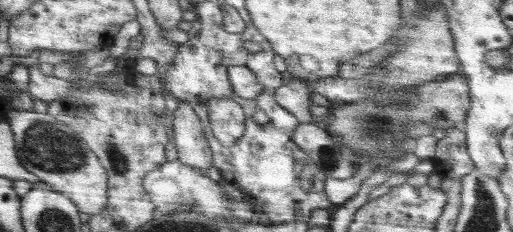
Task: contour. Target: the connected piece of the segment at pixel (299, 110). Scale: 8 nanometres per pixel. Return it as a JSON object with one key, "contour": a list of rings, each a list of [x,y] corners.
{"contour":[[[290,80],[288,84],[283,84],[275,93],[275,101],[295,115],[300,123],[311,123],[313,118],[309,111],[310,87],[301,80]]]}

